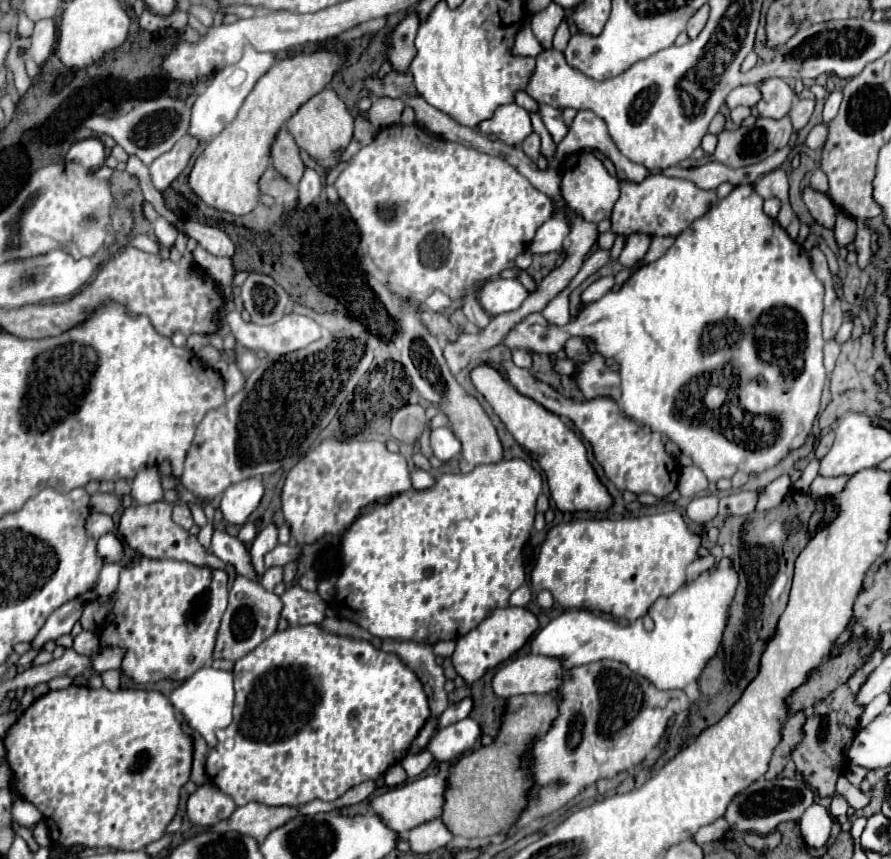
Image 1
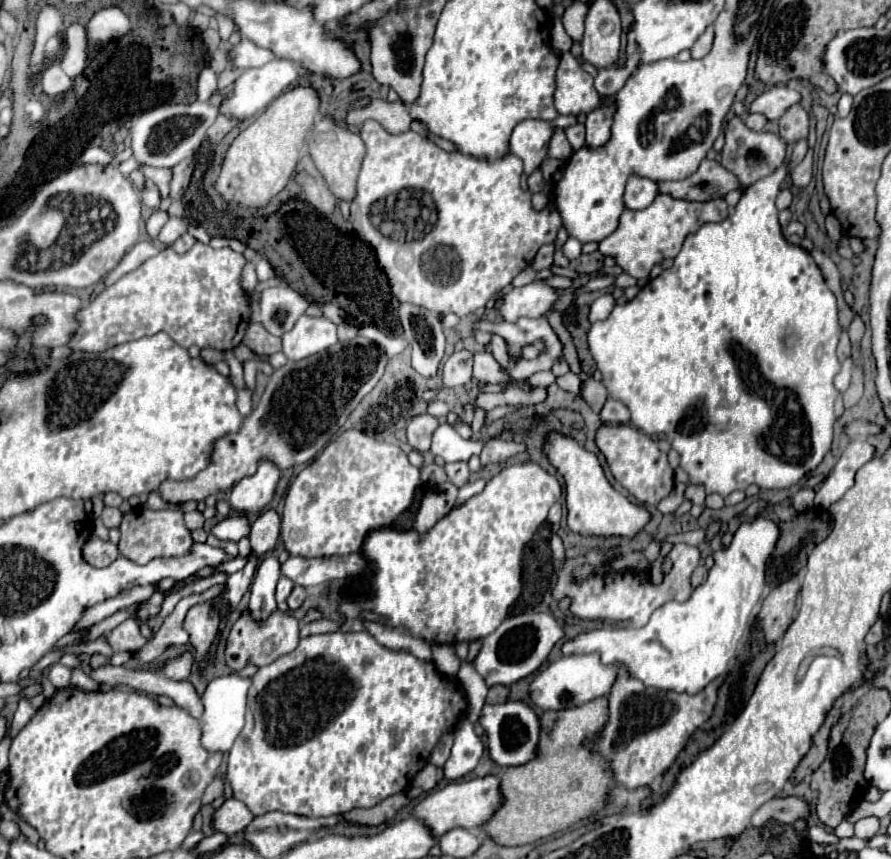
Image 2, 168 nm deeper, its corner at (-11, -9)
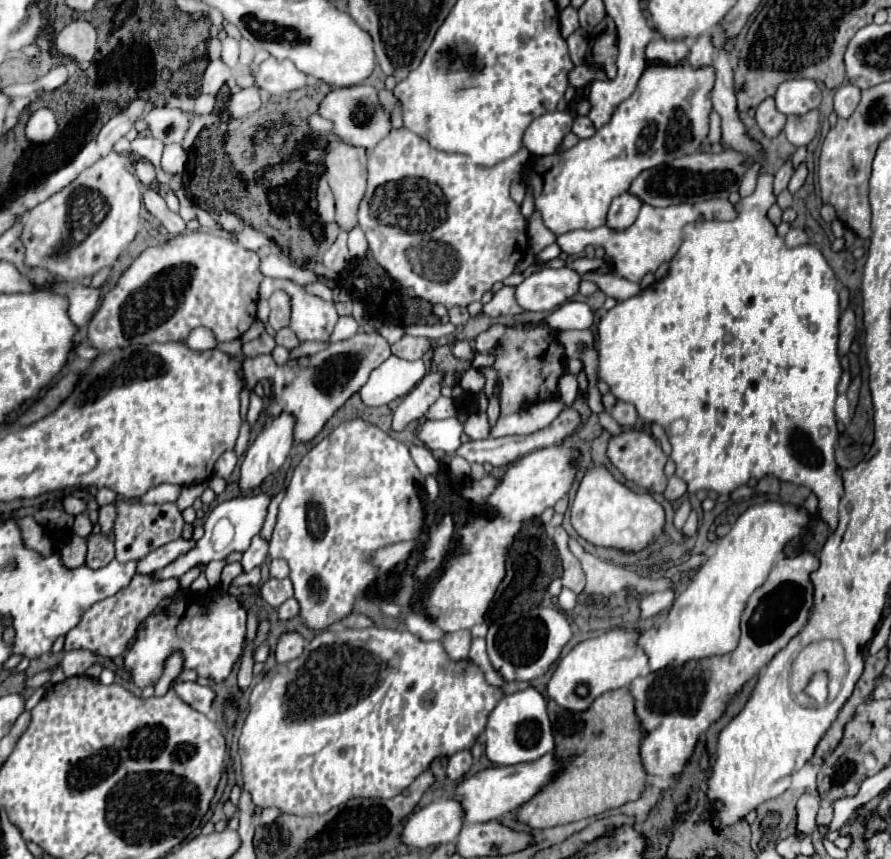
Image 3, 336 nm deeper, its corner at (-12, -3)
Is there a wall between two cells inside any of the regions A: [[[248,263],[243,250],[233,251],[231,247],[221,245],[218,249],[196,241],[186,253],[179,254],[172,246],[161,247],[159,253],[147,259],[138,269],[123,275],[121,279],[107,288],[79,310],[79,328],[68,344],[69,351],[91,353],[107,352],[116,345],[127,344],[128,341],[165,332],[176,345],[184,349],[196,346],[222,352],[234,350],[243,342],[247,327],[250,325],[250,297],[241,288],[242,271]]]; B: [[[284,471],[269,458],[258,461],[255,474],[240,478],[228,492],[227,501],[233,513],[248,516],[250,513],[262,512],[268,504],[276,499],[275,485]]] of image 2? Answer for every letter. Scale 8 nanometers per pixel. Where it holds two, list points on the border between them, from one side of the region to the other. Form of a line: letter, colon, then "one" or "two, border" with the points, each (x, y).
A: one
B: one

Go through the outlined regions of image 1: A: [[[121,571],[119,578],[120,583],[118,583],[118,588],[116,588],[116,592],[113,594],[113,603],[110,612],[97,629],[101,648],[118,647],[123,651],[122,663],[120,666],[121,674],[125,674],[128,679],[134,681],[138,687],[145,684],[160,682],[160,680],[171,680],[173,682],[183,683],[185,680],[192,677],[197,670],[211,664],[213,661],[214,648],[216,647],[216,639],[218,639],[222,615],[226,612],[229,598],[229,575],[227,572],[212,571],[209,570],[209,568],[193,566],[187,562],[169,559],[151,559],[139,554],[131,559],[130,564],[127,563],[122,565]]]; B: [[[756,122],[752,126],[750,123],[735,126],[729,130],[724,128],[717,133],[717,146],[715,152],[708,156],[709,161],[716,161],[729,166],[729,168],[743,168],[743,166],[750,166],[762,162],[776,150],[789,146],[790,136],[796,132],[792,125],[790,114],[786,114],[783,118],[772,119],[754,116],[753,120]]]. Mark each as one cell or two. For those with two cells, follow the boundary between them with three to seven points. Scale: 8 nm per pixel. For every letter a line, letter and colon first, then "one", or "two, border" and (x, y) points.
A: one
B: one

